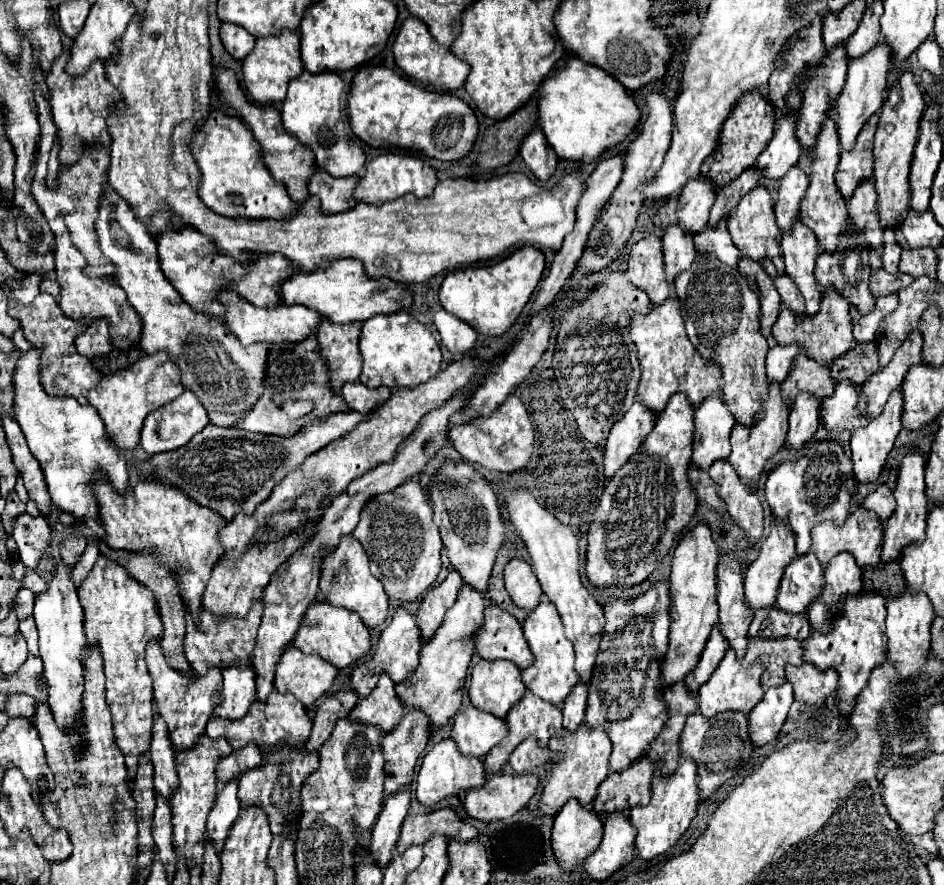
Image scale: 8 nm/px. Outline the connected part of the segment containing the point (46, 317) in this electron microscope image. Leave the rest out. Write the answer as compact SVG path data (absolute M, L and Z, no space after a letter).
M41 292L29 306L17 304L17 300L9 300L9 316L21 322L23 334L33 346L45 346L41 356L41 382L45 390L53 396L73 396L85 404L87 398L83 394L101 380L101 372L95 370L91 360L87 356L81 356L75 348L75 338L87 328L85 322L65 316L59 310L55 298L45 292Z

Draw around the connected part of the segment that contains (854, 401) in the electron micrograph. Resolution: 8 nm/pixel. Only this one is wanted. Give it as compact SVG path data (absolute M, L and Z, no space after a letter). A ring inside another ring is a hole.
M841 380L835 386L833 396L825 398L821 402L821 420L827 428L847 428L847 430L855 430L859 426L865 426L867 416L861 416L857 412L857 404L859 404L859 392L857 386L849 384L849 380Z

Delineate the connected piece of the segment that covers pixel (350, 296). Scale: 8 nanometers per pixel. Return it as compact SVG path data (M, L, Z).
M337 258L331 260L327 268L309 274L295 274L283 280L277 286L277 294L283 304L307 306L339 324L353 320L367 320L375 314L391 314L411 306L411 292L405 290L403 284L397 284L393 280L373 280L365 274L363 264L359 260L349 258Z

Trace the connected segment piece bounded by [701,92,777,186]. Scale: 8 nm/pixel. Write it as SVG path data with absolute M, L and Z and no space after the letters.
M745 92L733 106L729 118L725 120L723 130L721 130L721 140L719 140L715 152L703 162L701 174L705 178L713 180L715 186L725 186L725 184L729 184L729 180L737 178L745 168L753 166L757 156L761 154L761 150L773 136L775 118L777 118L777 112L773 112L773 104L769 104L769 100L765 100L765 94Z

